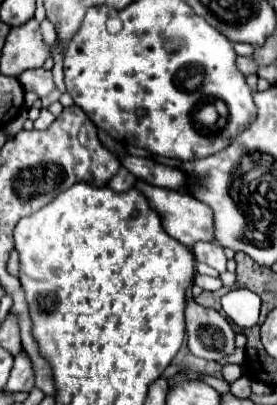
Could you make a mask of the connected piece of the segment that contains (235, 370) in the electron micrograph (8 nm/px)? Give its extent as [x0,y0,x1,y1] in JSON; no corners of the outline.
[222,364,242,383]

